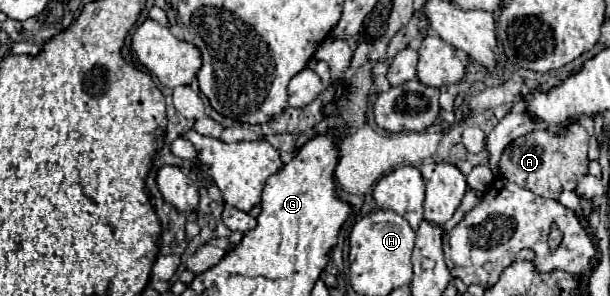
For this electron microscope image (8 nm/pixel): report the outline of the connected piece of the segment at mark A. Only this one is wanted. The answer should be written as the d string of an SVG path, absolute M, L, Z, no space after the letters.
M571 123L565 133L557 135L549 129L535 129L505 147L499 159L499 175L523 189L533 191L535 195L553 199L561 191L573 191L577 179L587 173L587 143L589 133L579 123Z

